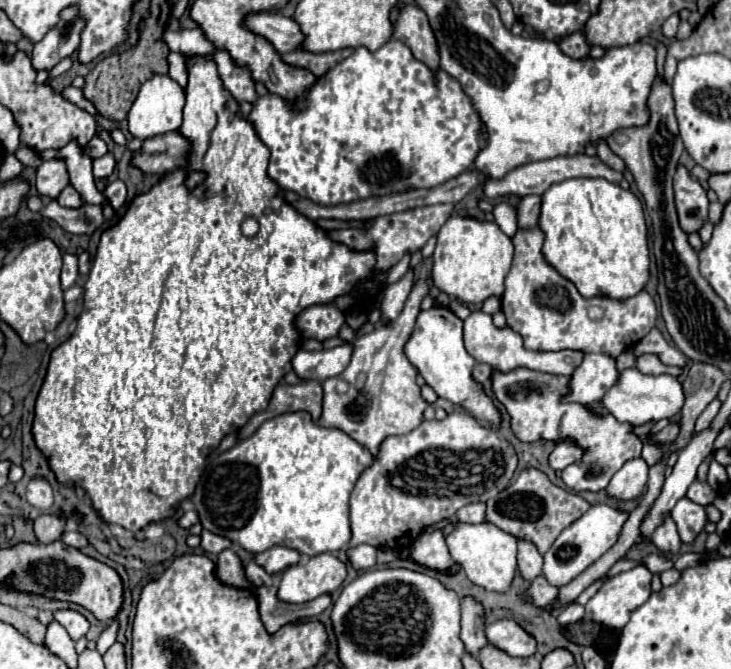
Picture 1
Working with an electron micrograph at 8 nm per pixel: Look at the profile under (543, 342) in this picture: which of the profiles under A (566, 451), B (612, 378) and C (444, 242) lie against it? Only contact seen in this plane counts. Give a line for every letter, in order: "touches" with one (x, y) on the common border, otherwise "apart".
A: apart
B: touches (601, 352)
C: touches (510, 267)

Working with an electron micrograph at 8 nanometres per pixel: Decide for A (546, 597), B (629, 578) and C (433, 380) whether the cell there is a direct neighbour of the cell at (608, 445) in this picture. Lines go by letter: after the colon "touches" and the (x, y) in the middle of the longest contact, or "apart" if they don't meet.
A: apart
B: apart
C: touches (491, 396)

